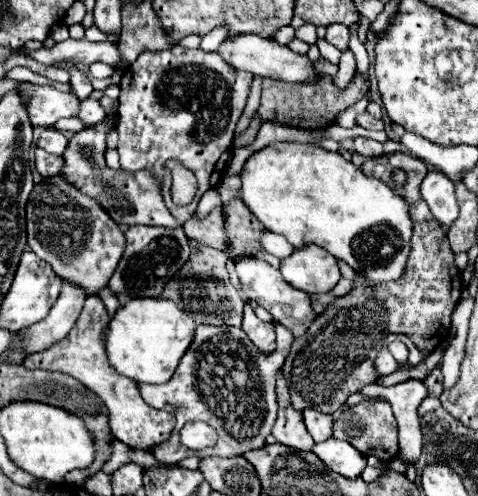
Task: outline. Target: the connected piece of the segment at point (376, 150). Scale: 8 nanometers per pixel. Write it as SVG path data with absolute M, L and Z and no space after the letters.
M354 139L354 147L356 147L356 153L364 155L364 157L380 157L384 155L384 149L382 149L382 143L378 141L372 141L372 139Z

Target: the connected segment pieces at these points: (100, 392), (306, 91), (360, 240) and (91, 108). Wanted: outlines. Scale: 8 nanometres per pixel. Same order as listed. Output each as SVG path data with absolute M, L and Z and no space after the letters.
M98 295L88 297L84 303L84 311L80 313L70 335L64 341L52 345L50 349L24 359L24 367L26 369L50 369L50 371L60 371L60 373L76 377L88 389L92 389L108 407L112 435L118 441L126 443L130 449L150 451L156 445L168 441L168 437L172 435L176 419L172 413L152 409L140 397L138 383L128 379L128 377L122 377L120 373L116 373L116 369L112 369L112 365L104 353L104 329L108 327L108 321L110 321L110 317L106 313L102 299Z
M360 73L354 75L354 79L350 81L350 85L344 91L336 89L330 77L318 79L316 85L314 83L290 85L290 83L282 83L282 81L274 81L274 79L264 79L258 113L260 113L262 121L274 121L274 123L282 123L282 125L298 127L298 129L326 129L334 123L334 119L340 111L358 103L368 93L368 89L370 89L370 83Z
M274 143L264 147L262 151L258 151L256 155L252 155L246 165L244 165L244 173L242 173L242 189L240 189L240 197L246 203L246 207L260 219L264 221L264 225L268 227L268 231L284 235L288 239L290 245L298 247L306 247L310 243L324 247L328 253L332 253L336 259L348 263L354 271L366 275L370 281L374 283L388 283L388 281L398 281L404 275L404 265L408 261L408 253L410 253L410 237L412 237L412 219L408 213L408 201L404 201L404 197L400 197L398 193L394 193L394 189L390 189L384 181L376 179L376 177L368 177L362 173L360 167L354 167L352 161L346 161L340 153L332 153L326 151L318 145L312 143Z
M86 99L80 103L80 119L90 125L96 125L106 119L106 111L96 99Z

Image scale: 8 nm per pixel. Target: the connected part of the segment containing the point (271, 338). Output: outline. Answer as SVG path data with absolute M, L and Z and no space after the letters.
M246 303L246 309L244 309L242 329L248 335L248 339L260 349L260 353L274 353L274 347L276 347L274 325L262 323L248 303Z

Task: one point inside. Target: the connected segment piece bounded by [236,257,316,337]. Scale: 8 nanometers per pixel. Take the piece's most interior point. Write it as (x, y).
(262, 283)

